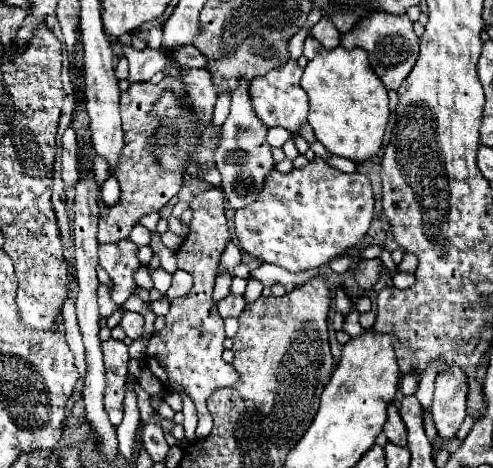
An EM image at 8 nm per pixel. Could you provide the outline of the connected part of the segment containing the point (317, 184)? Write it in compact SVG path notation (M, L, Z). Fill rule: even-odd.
M314 158L300 170L292 170L288 174L272 172L266 178L266 188L262 188L262 196L242 210L236 212L236 234L242 248L266 262L274 262L290 272L302 272L320 268L324 262L344 254L348 248L360 244L364 234L370 228L374 216L374 194L372 184L364 174L344 174L336 168L328 166L322 158Z

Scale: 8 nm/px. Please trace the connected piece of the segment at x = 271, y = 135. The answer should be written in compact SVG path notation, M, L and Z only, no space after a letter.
M276 126L276 128L268 130L268 142L270 142L270 146L282 146L290 138L292 138L292 132L286 130L286 128L278 128Z

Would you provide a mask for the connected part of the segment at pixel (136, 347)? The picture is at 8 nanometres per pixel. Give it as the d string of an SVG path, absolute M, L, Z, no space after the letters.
M150 336L142 337L142 338L139 338L138 340L134 340L128 346L129 357L141 359L141 357L143 356L143 353L146 353L149 338Z

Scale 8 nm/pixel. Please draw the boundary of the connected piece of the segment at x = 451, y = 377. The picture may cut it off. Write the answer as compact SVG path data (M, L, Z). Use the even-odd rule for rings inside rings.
M452 368L450 372L436 378L432 418L442 440L456 436L466 416L466 394L468 380L460 368Z

